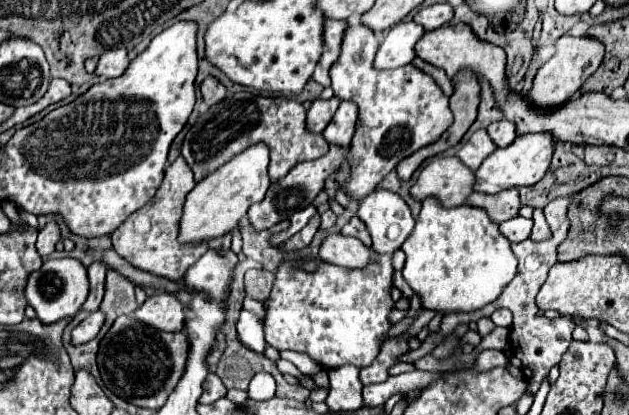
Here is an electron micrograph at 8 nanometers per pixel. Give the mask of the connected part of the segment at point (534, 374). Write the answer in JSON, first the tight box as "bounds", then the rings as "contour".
{"bounds":[398,196,576,396],"contour":[[[570,196],[560,198],[560,200],[552,200],[552,204],[548,204],[544,208],[544,216],[546,216],[546,222],[548,222],[550,232],[552,232],[548,240],[542,240],[542,242],[524,240],[520,244],[512,244],[512,252],[518,258],[518,274],[516,274],[516,280],[512,280],[512,284],[508,284],[508,288],[500,294],[500,300],[494,300],[494,302],[486,304],[476,312],[447,314],[442,318],[440,330],[437,333],[429,335],[418,349],[409,351],[398,360],[414,364],[418,359],[429,354],[435,348],[435,345],[440,343],[444,339],[443,337],[453,332],[459,324],[477,322],[482,316],[490,316],[498,308],[508,308],[514,314],[514,322],[512,322],[512,328],[510,328],[512,350],[522,360],[522,374],[524,374],[524,380],[528,382],[526,392],[534,396],[538,392],[542,380],[548,376],[550,368],[560,364],[562,354],[568,350],[568,346],[572,342],[572,330],[576,328],[572,316],[570,318],[558,316],[556,320],[548,320],[546,316],[538,316],[539,308],[536,305],[538,290],[546,281],[549,269],[557,262],[558,244],[564,240],[564,236],[568,232],[568,218],[566,218],[568,204],[570,204]]]}

